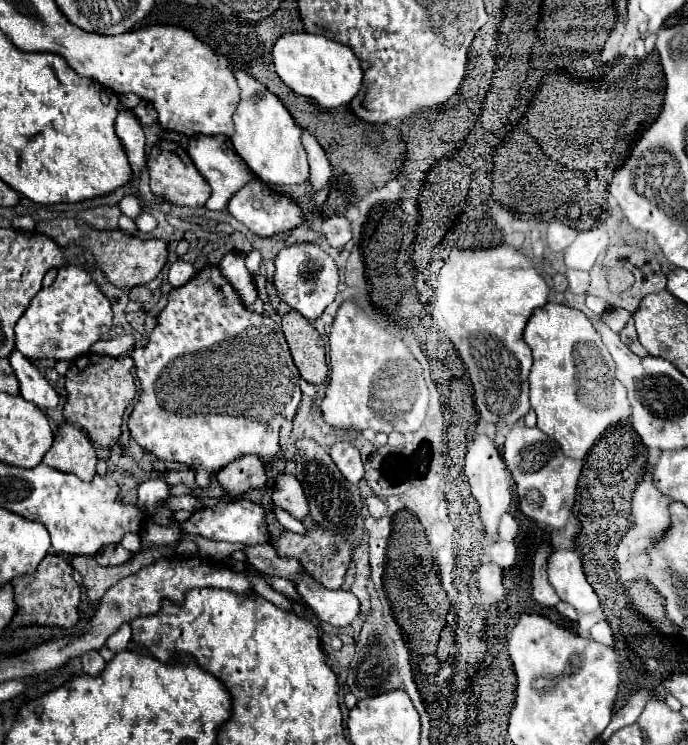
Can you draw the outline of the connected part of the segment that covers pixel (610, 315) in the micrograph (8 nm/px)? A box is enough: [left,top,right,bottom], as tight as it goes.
[602,308,630,332]

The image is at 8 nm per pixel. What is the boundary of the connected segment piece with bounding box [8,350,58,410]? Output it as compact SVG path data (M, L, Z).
M14 350L8 360L16 372L16 378L20 380L20 396L24 400L36 404L42 410L58 406L58 394L26 356Z

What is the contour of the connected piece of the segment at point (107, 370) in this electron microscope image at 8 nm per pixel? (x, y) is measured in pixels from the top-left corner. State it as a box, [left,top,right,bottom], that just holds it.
[64,352,136,448]

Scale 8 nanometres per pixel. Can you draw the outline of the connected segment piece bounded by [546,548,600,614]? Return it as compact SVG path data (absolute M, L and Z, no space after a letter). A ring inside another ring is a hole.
M556 548L548 558L548 582L560 596L560 600L572 604L578 614L600 610L600 600L594 588L588 584L582 562L576 552L568 548Z

